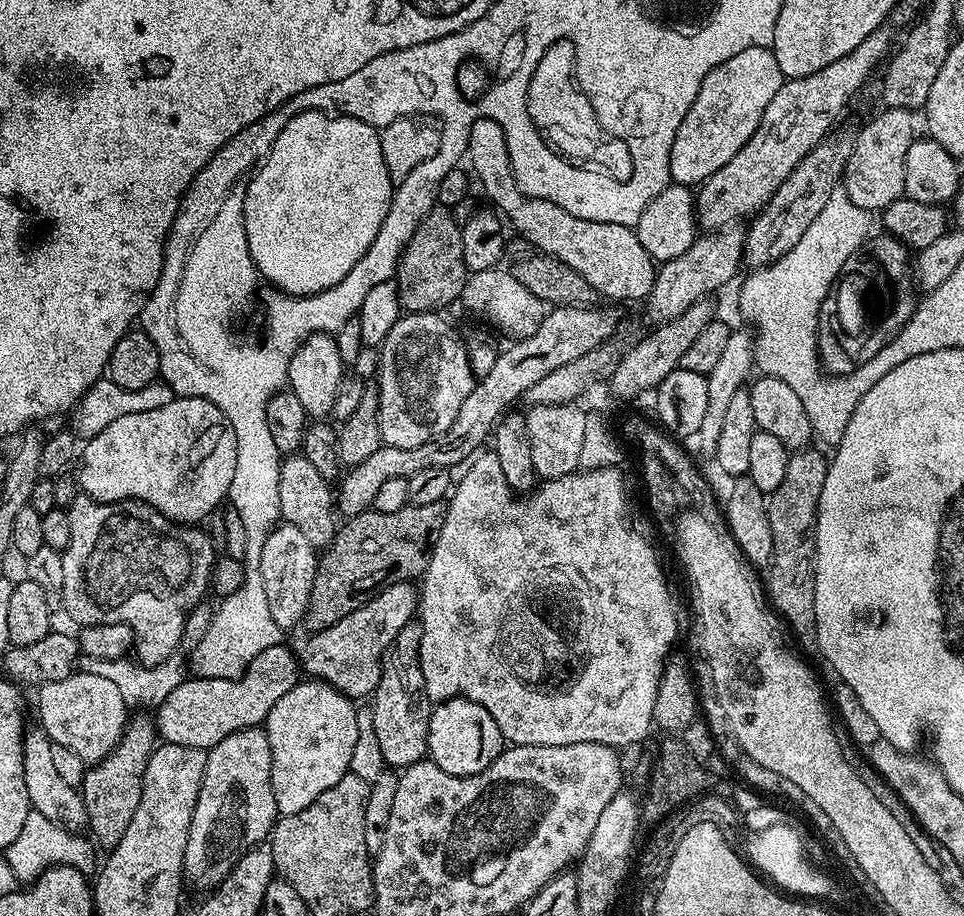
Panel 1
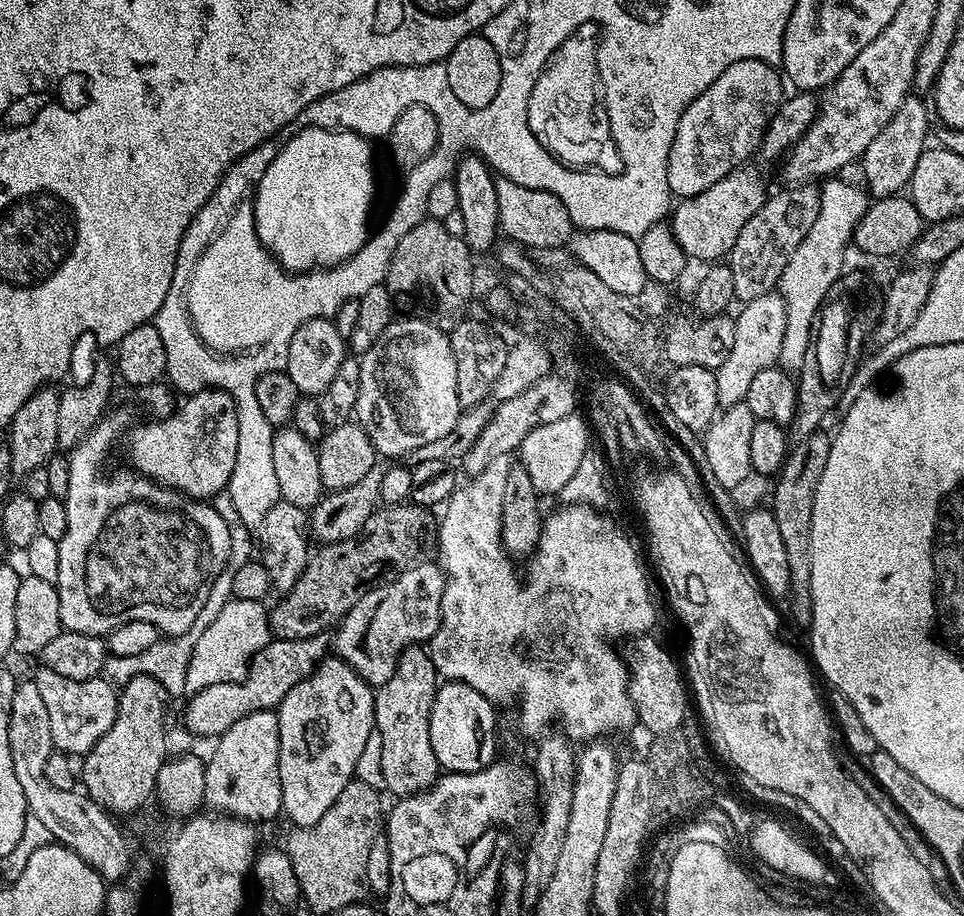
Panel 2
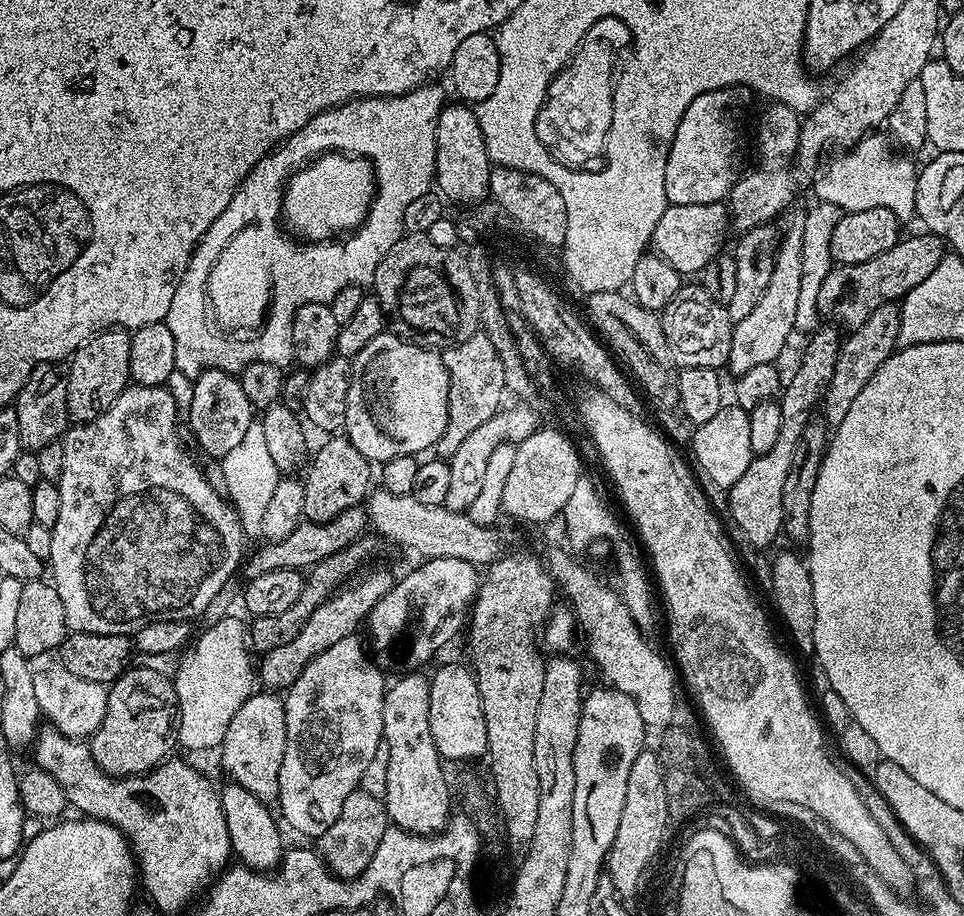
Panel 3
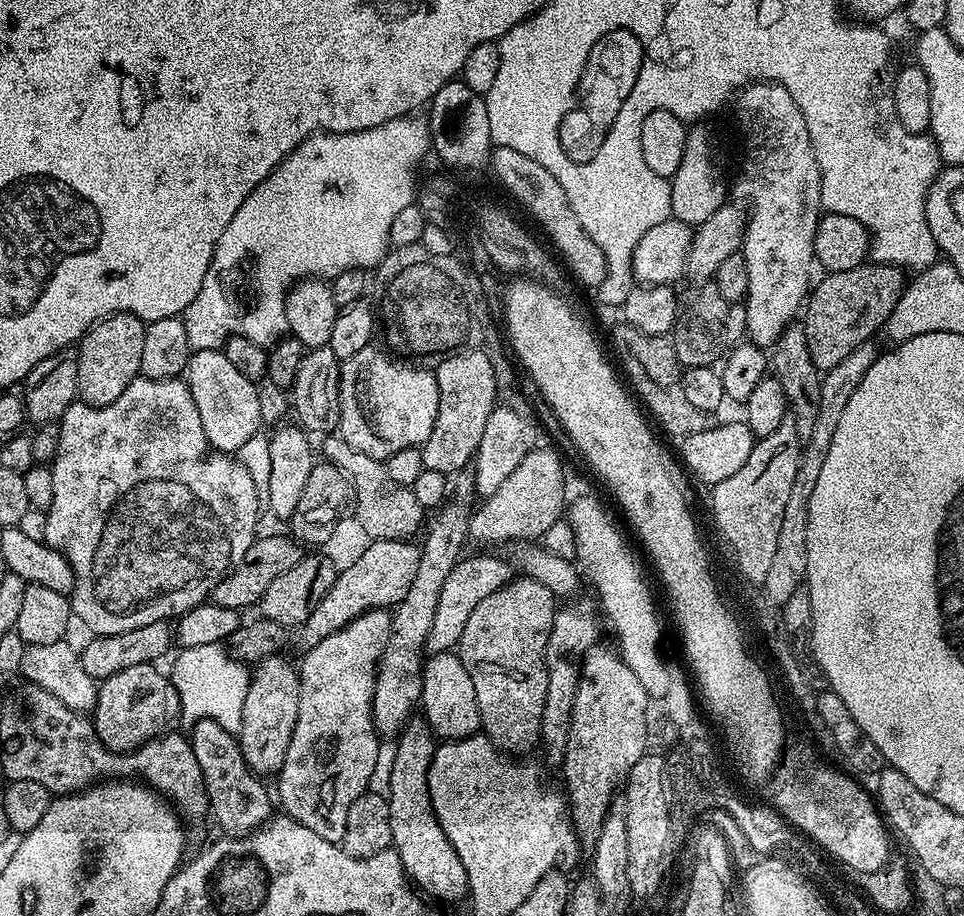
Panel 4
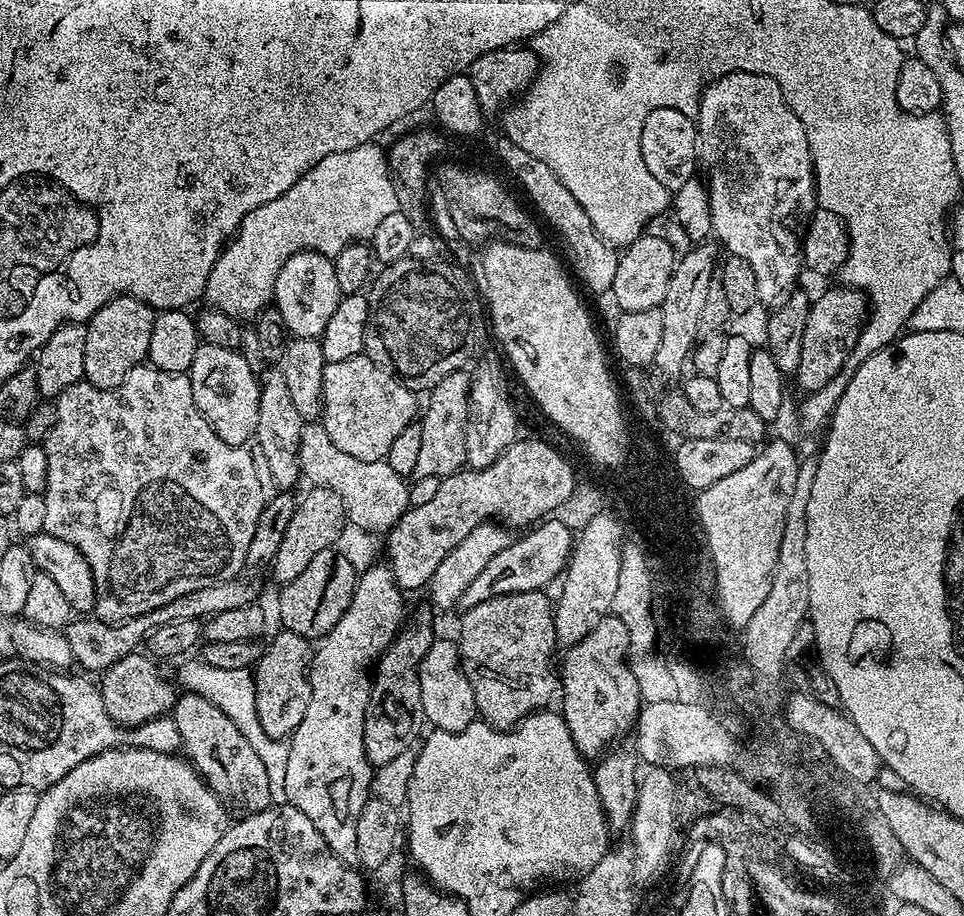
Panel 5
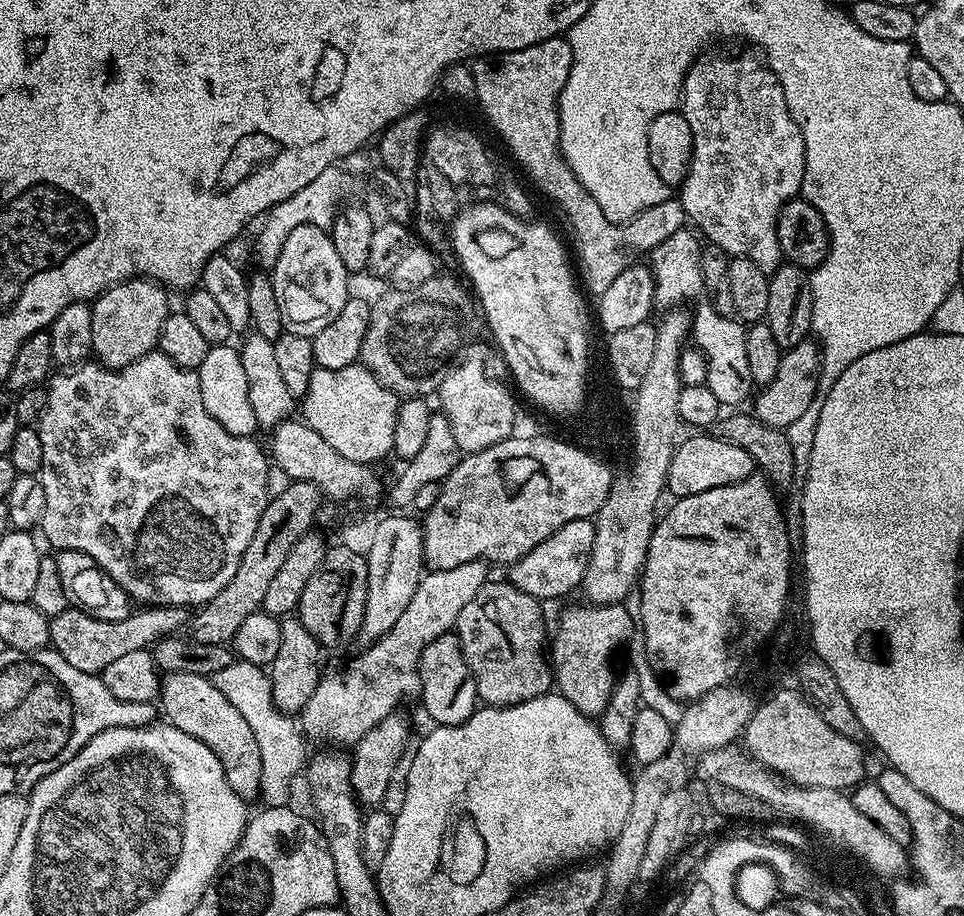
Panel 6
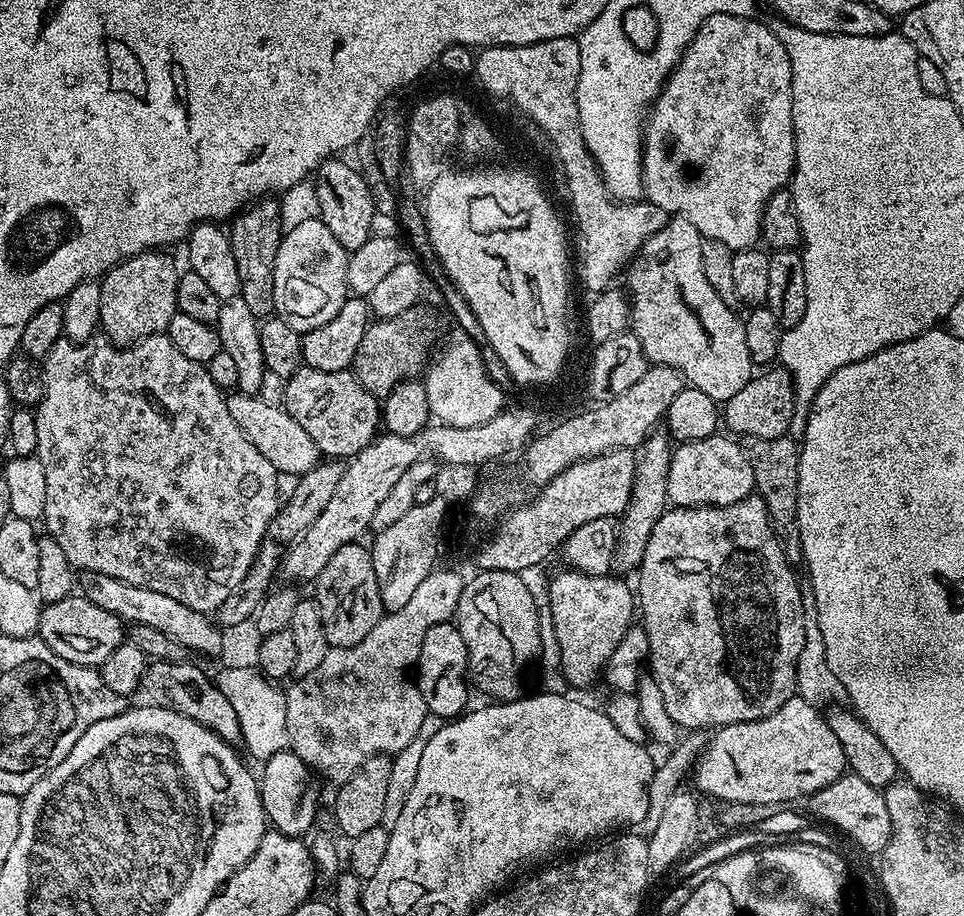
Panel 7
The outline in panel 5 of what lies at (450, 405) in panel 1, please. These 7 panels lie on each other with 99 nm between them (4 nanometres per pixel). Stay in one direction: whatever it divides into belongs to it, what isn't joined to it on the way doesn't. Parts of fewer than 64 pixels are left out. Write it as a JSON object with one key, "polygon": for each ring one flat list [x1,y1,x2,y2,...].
{"polygon":[[368,354,346,358,346,362,330,362,324,367,324,429,338,450,362,458,362,462,385,459,394,438,418,416,417,393,384,368,379,368]]}

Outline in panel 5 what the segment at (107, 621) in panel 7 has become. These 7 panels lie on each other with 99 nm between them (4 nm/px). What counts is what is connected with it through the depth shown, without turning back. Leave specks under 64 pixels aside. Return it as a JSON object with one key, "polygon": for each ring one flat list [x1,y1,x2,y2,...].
{"polygon":[[244,579,215,580,210,586,202,586,202,590,190,590,190,594,182,594,182,598,174,598,174,602,166,602,166,606,158,610,150,610,138,618,124,620,121,624,107,624,99,618,73,619,66,629,72,657,77,665,81,664,85,668,85,673,103,674,110,666,114,666,114,662,137,651,147,641,151,632,158,630,158,626,166,626,166,622,203,621,214,614,222,614,222,610,238,610,238,606,257,603,259,586,252,580]]}

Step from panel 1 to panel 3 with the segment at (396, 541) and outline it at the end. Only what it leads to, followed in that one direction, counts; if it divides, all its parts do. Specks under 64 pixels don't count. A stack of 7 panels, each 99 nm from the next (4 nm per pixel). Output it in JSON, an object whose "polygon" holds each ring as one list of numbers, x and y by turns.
{"polygon":[[365,534,350,546,338,550,338,554,330,554,330,558,315,564,307,573,302,586,302,594,298,594,298,602,294,602,290,610,286,610,281,616,255,617,251,621,252,624,247,625,246,635,251,651,263,654,270,650,278,650,278,646,286,646,286,642,294,642,294,638,298,638,298,630,302,630,302,626,314,614,314,610,318,610,322,602,326,602,337,590,349,583,369,563,367,560,379,550,380,544,382,545,381,537,375,534]]}

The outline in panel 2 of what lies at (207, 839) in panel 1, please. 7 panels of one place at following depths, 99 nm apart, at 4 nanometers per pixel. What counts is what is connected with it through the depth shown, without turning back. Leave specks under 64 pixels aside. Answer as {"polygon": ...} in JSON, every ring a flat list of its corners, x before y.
{"polygon":[[275,711,246,714,215,741,212,757,207,757,204,773,204,804,213,813,235,816,237,820,257,822,281,815,282,782,278,774,278,718]]}

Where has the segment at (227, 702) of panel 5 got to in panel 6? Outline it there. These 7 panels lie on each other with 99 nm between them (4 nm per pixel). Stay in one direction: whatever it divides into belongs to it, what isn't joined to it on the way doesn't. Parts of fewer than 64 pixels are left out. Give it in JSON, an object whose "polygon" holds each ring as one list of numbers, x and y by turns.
{"polygon":[[237,659,226,670,218,670,211,677,214,686,226,694,226,699,233,704,234,710,246,718,254,738,258,741,258,750,262,750,262,782,260,796,263,803,270,808,283,808,292,796,292,779,303,773,310,751,306,745,306,737,291,715,282,713,272,701,272,687,268,681,267,671,259,664,251,664]]}

